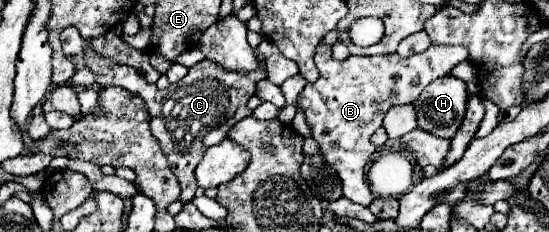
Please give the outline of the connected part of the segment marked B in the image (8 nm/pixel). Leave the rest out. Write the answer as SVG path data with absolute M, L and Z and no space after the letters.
M318 44L314 60L320 70L320 78L304 86L298 96L298 104L304 108L312 138L320 144L324 164L338 174L342 180L342 192L348 200L364 206L370 206L374 200L366 184L366 166L376 152L370 136L382 126L386 112L394 106L414 102L428 82L446 76L466 58L468 50L464 46L430 46L428 50L408 58L390 54L348 56L346 60L336 60L326 44Z

